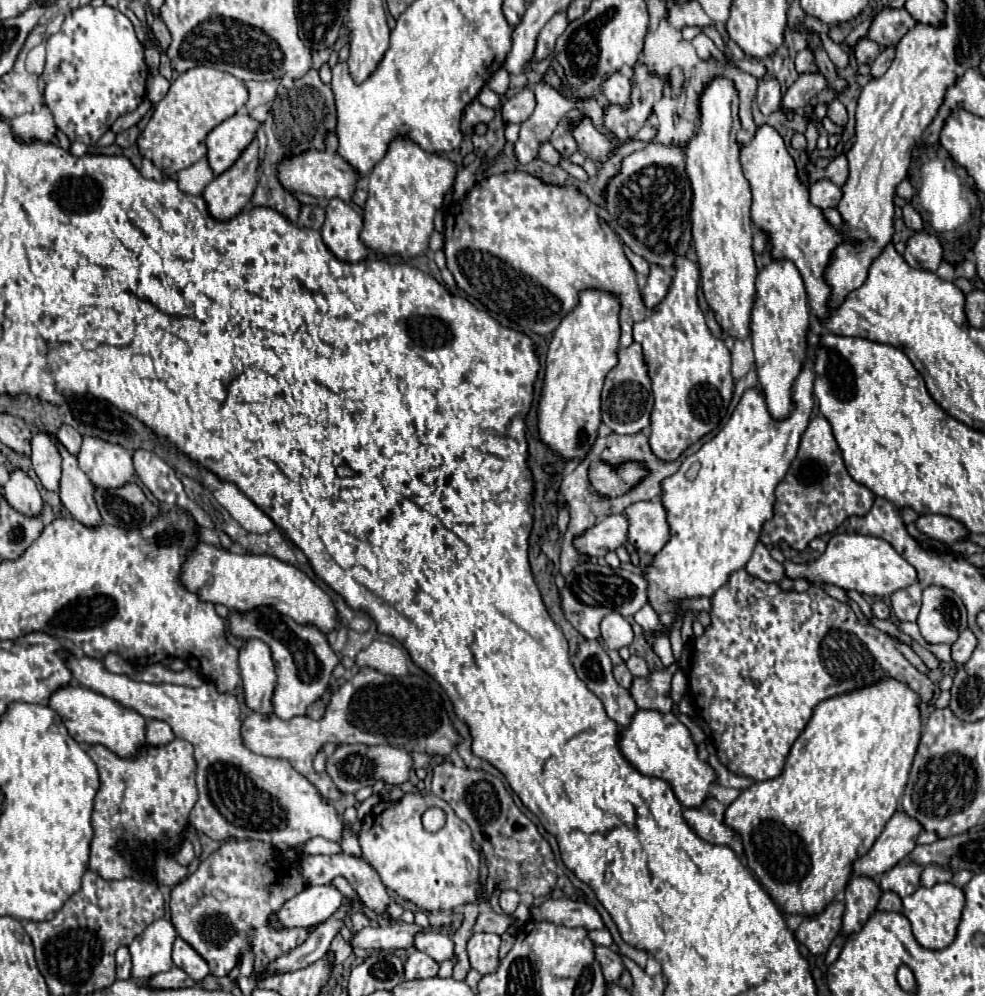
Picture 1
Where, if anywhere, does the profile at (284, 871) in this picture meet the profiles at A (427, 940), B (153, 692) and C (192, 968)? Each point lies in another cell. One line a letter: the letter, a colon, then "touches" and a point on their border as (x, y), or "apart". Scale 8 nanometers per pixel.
A: apart
B: touches (260, 841)
C: touches (196, 951)

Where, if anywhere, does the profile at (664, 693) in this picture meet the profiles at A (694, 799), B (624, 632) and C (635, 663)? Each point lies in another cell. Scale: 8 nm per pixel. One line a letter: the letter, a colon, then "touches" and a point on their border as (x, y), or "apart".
A: touches (654, 709)
B: apart
C: touches (643, 675)

